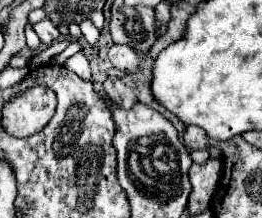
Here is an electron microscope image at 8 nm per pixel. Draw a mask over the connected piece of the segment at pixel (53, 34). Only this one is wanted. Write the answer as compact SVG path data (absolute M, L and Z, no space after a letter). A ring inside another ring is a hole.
M47 19L41 21L41 23L37 23L37 25L33 25L33 29L35 29L35 33L41 37L41 43L43 43L43 45L51 45L51 43L55 43L55 41L59 39L57 27L55 27L53 23L49 23Z

